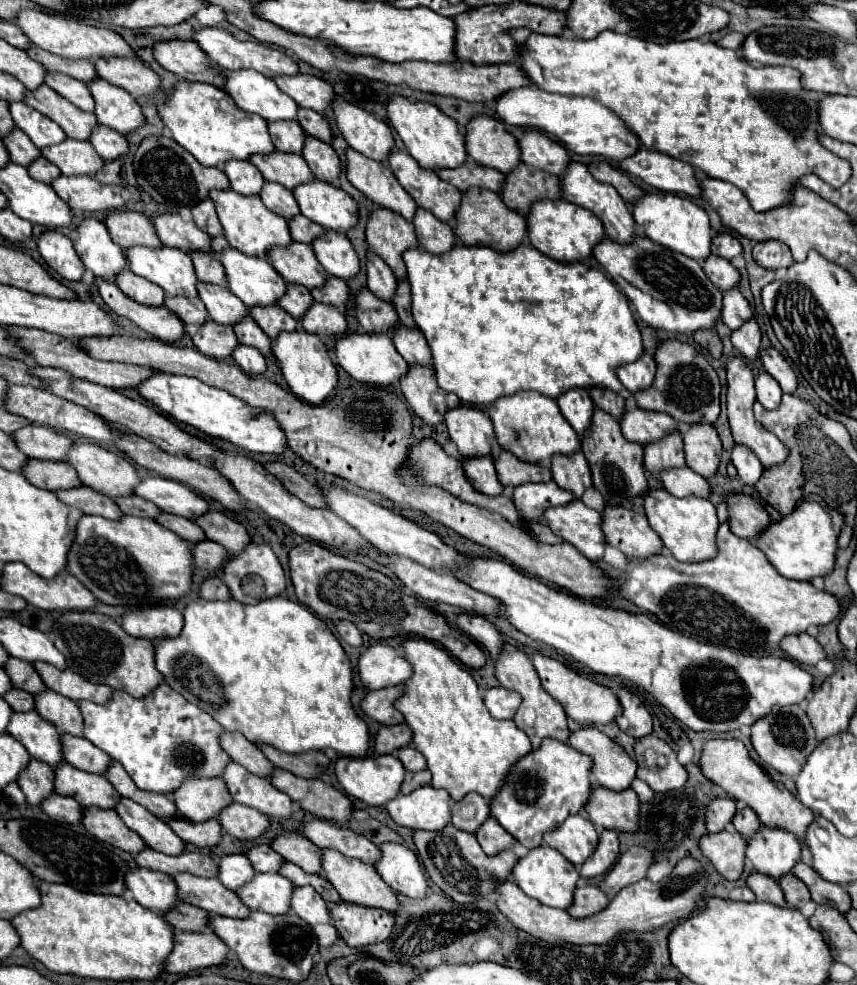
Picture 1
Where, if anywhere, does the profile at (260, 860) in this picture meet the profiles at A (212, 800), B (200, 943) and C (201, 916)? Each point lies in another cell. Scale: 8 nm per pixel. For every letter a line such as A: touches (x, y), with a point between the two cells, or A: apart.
A: apart
B: apart
C: apart

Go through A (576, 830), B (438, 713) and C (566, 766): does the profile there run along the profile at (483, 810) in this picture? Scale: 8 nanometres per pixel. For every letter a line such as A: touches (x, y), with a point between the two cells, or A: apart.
A: apart
B: touches (470, 792)
C: touches (489, 807)

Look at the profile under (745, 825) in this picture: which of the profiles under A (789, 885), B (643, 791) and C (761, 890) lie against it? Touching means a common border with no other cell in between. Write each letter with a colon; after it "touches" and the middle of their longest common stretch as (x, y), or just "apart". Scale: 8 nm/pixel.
A: apart
B: apart
C: apart

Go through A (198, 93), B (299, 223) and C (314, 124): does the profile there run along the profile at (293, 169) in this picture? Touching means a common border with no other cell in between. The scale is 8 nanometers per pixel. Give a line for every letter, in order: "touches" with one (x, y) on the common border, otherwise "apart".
A: touches (261, 153)
B: apart
C: apart

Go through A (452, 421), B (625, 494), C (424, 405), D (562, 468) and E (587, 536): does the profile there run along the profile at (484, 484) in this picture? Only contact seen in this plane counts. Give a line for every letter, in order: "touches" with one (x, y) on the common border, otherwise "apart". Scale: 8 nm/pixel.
A: touches (477, 456)
B: apart
C: apart
D: apart
E: apart

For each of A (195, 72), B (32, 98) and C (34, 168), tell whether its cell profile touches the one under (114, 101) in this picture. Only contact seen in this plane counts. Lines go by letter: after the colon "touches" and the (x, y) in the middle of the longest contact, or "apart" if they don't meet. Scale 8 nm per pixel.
A: apart
B: touches (95, 117)
C: apart

